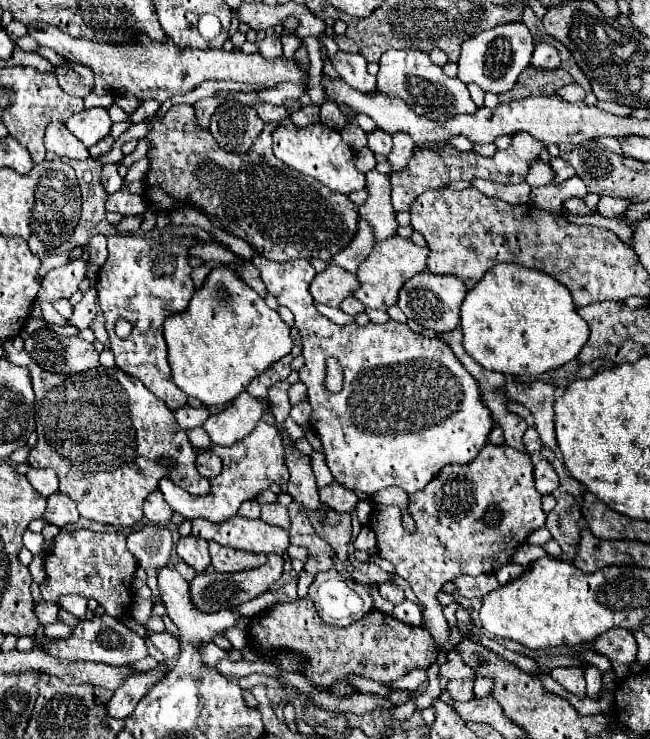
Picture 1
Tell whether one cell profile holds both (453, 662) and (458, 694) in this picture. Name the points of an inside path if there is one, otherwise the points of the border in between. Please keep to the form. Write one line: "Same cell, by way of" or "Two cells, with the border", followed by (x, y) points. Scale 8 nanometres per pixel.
Two cells, with the border (449, 680), (473, 679)

